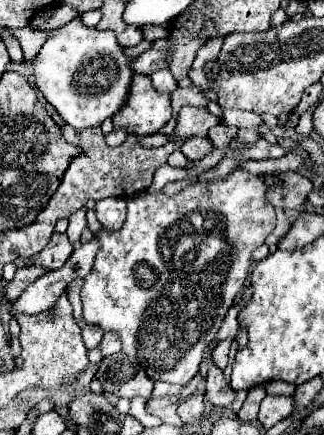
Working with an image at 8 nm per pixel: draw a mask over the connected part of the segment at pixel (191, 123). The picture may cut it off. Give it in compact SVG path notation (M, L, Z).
M185 106L179 112L179 122L175 128L175 140L185 140L189 136L207 138L211 126L217 126L219 118L207 112L207 108L191 108Z

